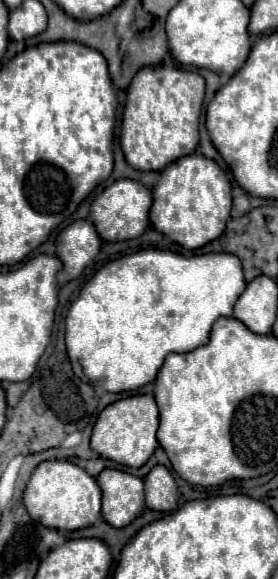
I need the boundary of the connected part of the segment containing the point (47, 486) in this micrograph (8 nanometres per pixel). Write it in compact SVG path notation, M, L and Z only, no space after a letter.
M44 461L32 473L26 491L24 507L34 521L50 529L76 531L90 527L100 517L100 487L94 477L90 477L82 467L70 461Z

